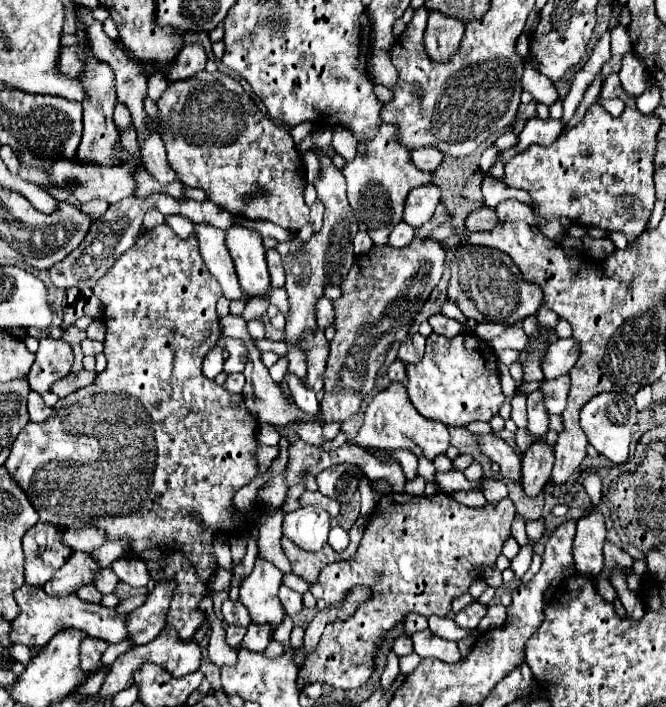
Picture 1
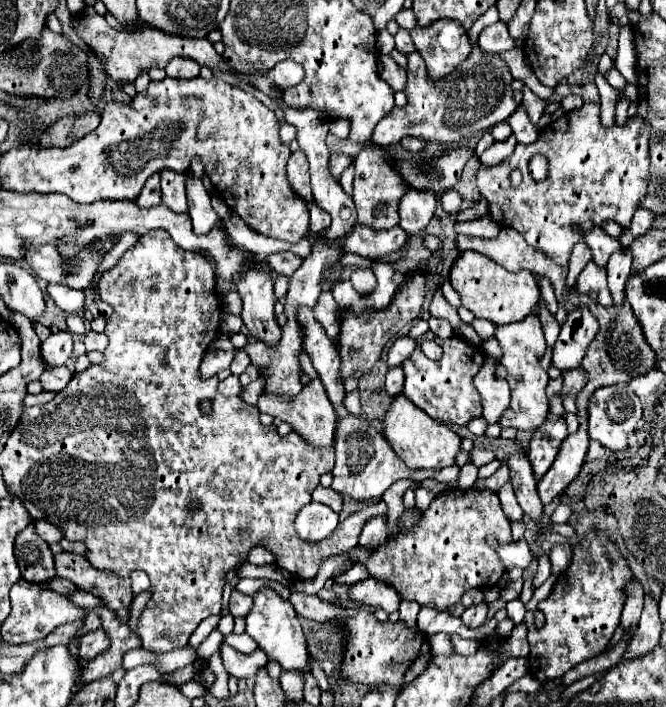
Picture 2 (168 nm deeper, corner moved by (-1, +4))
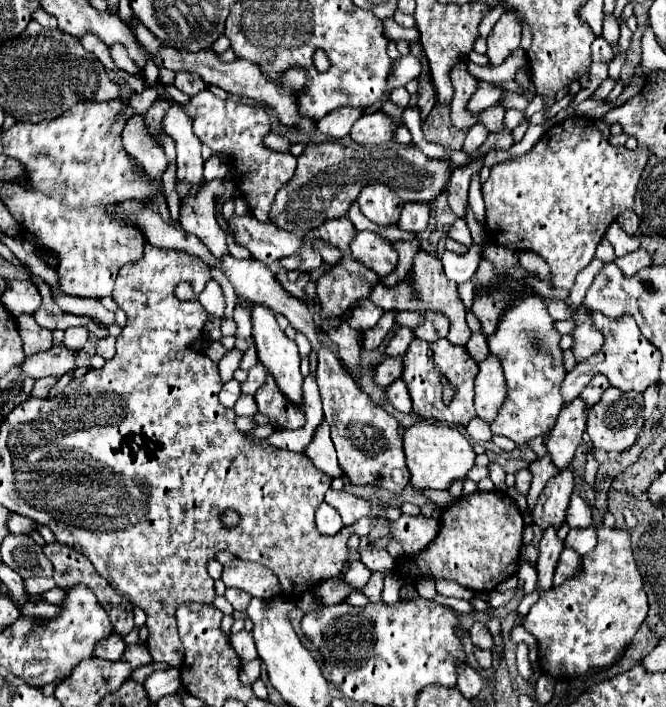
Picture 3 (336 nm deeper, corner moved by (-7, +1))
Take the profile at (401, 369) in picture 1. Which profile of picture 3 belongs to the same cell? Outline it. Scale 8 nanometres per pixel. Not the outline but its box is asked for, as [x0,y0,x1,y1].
[387,379,411,413]

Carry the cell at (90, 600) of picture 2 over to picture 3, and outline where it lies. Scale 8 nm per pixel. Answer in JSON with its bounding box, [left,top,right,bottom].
[41,587,65,605]

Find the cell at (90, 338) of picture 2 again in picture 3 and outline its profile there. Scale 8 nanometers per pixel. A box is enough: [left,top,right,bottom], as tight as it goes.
[97,337,115,361]

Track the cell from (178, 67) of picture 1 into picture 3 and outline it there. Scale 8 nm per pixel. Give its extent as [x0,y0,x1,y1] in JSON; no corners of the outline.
[173,73,207,97]

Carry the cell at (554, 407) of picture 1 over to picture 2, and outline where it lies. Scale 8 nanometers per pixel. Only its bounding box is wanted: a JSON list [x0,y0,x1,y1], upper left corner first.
[561,368,585,412]

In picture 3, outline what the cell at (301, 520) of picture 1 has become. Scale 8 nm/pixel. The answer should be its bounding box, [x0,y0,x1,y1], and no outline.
[315,503,343,535]

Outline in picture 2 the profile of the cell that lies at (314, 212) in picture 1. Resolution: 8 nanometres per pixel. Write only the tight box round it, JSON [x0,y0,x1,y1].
[309,202,331,232]

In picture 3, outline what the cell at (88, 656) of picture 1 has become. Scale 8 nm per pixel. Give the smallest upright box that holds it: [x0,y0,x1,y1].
[95,633,127,661]

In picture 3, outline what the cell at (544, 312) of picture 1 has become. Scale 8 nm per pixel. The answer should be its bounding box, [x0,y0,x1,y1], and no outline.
[519,251,551,283]

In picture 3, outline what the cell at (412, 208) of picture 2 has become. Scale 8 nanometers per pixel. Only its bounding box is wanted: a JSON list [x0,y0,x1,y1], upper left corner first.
[397,203,429,233]

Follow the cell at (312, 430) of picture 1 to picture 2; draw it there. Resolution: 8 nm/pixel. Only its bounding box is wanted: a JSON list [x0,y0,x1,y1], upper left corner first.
[381,394,461,470]

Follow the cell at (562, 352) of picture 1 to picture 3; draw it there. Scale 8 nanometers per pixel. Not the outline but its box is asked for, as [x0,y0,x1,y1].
[573,309,603,361]

